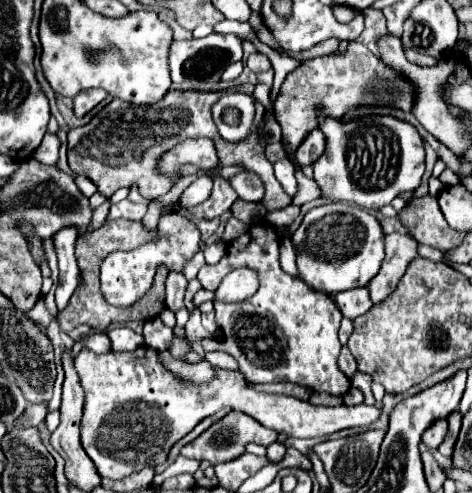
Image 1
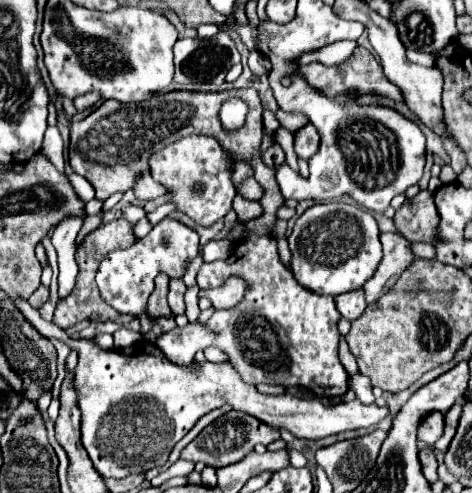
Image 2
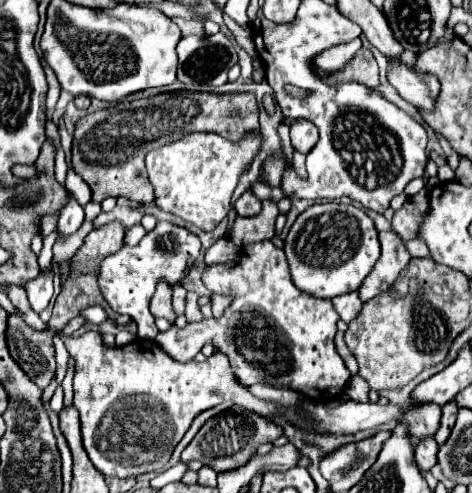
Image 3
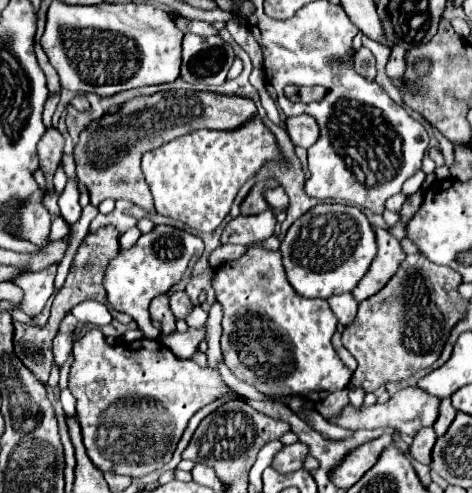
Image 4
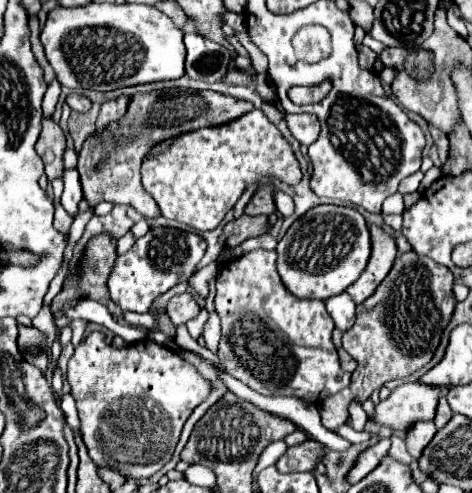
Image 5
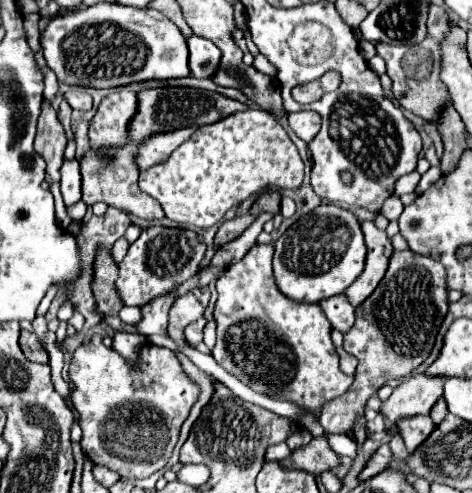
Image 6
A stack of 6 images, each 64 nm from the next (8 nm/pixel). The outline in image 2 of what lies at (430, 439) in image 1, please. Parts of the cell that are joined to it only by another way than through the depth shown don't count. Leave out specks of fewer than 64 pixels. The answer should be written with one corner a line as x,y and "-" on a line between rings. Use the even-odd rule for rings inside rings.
430,412
418,426
418,440
426,446
434,446
434,442
440,438
440,432
444,432
444,414

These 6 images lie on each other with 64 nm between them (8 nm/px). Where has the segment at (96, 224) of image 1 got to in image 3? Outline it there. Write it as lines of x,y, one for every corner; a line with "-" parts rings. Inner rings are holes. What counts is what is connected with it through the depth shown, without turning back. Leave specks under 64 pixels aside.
85,220
82,226
67,238
59,239
53,245
52,265
68,260
82,246
84,238
94,229
93,222

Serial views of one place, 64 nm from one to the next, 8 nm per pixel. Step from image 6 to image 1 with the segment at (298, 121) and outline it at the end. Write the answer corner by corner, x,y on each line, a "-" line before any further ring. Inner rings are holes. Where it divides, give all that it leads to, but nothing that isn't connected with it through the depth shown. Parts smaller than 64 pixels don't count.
312,130
298,146
296,160
300,162
300,166
308,166
320,156
320,152
324,152
324,134
320,130

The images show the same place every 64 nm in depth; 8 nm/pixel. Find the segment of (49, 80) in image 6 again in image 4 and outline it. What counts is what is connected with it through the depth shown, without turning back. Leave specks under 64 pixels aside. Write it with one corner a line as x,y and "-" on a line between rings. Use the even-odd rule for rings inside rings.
60,92
51,95
47,98
42,114
43,123
46,126
46,128
52,127
52,116
56,110
57,104
60,100

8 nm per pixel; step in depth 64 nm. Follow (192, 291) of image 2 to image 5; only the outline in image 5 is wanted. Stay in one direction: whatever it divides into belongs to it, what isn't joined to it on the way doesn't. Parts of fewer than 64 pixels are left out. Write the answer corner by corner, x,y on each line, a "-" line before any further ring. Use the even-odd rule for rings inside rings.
202,308
200,314
198,314
194,320
190,320
190,322
186,324
186,328
188,328
188,332
190,332
190,336
192,336
194,340
198,340
198,338
202,336
202,326
204,326
206,320
208,320
208,312

